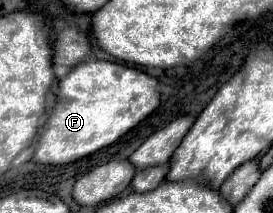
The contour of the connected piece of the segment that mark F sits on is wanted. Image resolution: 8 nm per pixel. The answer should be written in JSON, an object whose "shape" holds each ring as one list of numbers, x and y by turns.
{"shape":[[105,60,83,62,59,80,59,100,37,142,33,160,53,166,81,160,117,142,151,116,159,108,159,102,159,80,143,70]]}

